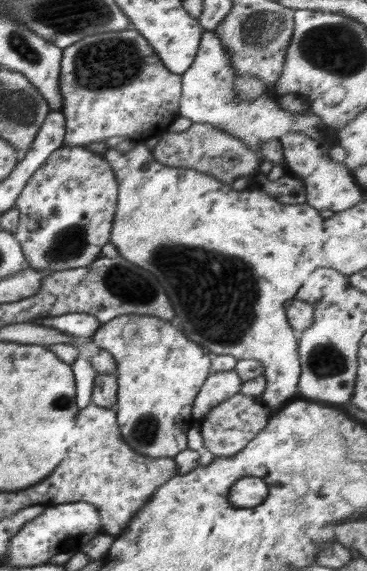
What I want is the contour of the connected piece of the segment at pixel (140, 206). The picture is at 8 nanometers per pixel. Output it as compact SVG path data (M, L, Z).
M137 141L136 146L126 153L121 153L115 150L115 148L109 148L102 155L112 167L118 185L116 212L110 235L110 241L116 246L118 255L129 259L131 263L135 263L135 265L139 265L143 269L147 269L149 273L152 273L159 279L159 283L161 283L165 293L167 293L169 301L173 301L171 305L173 305L175 315L177 315L175 321L183 327L183 333L187 335L187 339L194 341L207 355L215 353L215 356L231 355L238 360L249 358L259 360L260 364L264 367L266 379L261 402L271 413L279 412L285 407L285 404L298 397L298 382L300 379L300 361L297 349L298 338L295 337L295 330L289 325L285 301L296 298L312 303L315 306L329 291L347 289L351 286L348 276L330 267L320 267L320 249L326 240L325 219L319 214L320 210L311 207L307 203L299 205L279 203L279 201L273 199L272 195L269 195L257 185L241 191L233 190L229 184L224 184L219 179L211 177L212 175L189 168L171 167L159 163L152 156L152 151L141 141Z

